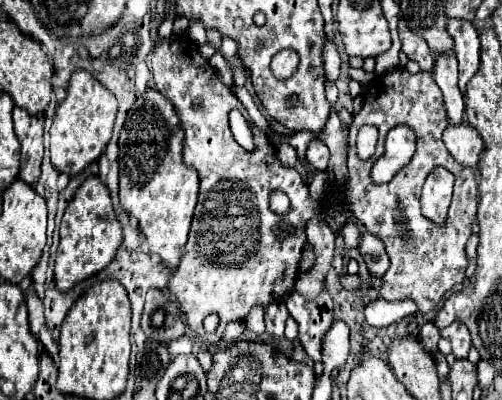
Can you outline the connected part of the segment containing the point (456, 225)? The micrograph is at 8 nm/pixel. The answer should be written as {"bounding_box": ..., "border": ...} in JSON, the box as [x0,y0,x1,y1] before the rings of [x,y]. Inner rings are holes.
{"bounding_box":[345,68,477,314],"border":[[[397,68],[375,76],[363,96],[363,108],[355,114],[355,120],[349,128],[349,180],[345,184],[345,198],[349,210],[353,210],[355,218],[377,236],[389,254],[391,266],[383,276],[383,284],[379,290],[371,290],[365,296],[365,304],[375,300],[377,296],[389,302],[413,300],[421,314],[427,314],[437,308],[441,298],[457,284],[463,282],[467,270],[465,244],[471,236],[471,226],[475,222],[477,212],[477,172],[459,166],[451,154],[445,150],[441,140],[445,128],[449,126],[445,104],[441,98],[441,90],[433,82],[431,74],[419,72],[409,74],[405,68]],[[363,124],[375,124],[379,128],[379,140],[375,154],[369,160],[359,160],[355,138]],[[395,126],[409,126],[415,132],[417,150],[407,166],[397,170],[397,174],[387,184],[373,184],[369,180],[369,170],[375,160],[385,152],[387,132]],[[435,166],[445,166],[455,176],[455,194],[447,212],[447,220],[443,224],[435,224],[425,218],[419,208],[419,192],[427,178],[427,174]]]}

